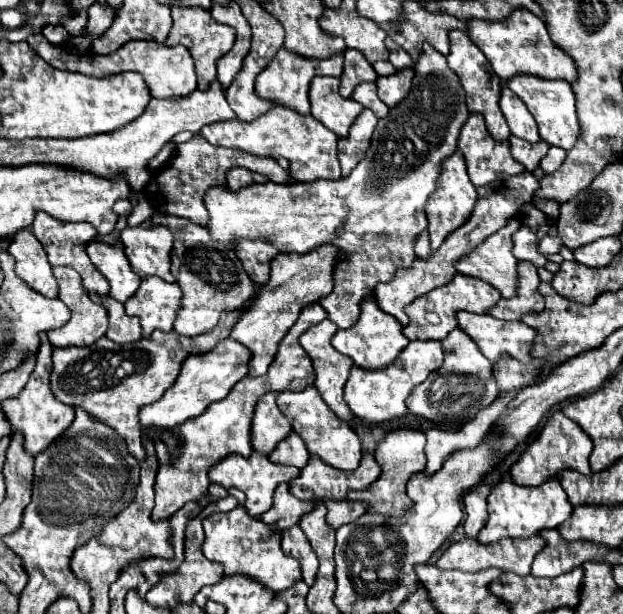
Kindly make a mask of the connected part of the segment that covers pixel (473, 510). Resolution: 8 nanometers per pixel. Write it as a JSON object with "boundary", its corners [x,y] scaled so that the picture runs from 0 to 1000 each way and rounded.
{"boundary":[[[764,790],[761,796],[754,796],[745,806],[745,829],[748,829],[748,849],[745,849],[745,862],[748,871],[761,875],[761,868],[767,868],[767,862],[774,862],[774,855],[780,852],[780,809],[787,803],[790,790]]]}

